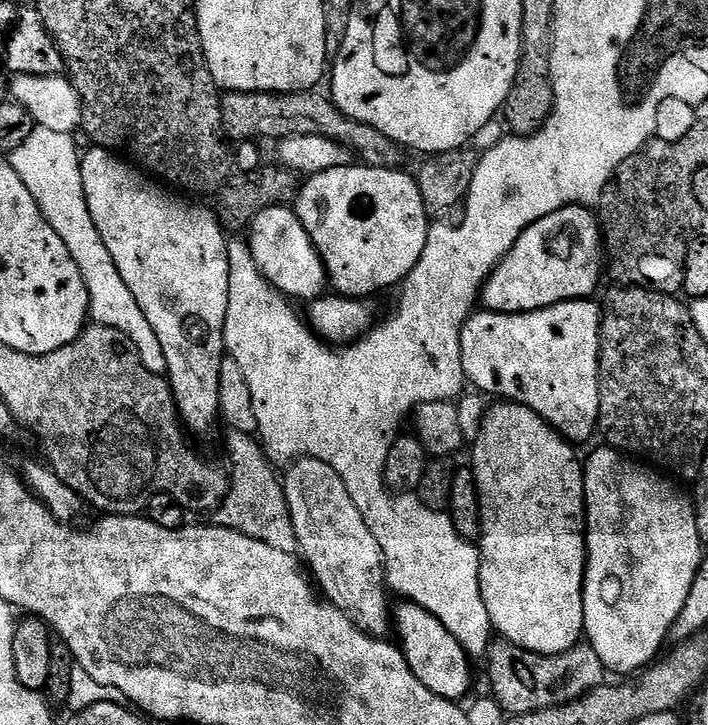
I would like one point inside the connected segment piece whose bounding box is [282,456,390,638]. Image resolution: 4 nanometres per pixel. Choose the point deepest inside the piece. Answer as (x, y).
(348, 563)

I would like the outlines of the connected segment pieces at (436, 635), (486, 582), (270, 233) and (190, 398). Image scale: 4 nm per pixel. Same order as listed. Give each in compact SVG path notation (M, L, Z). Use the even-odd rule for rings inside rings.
M407 602L397 605L394 608L394 632L400 635L399 643L404 657L410 670L414 670L418 682L442 698L453 702L463 701L463 696L472 684L472 668L468 665L470 657L458 638L454 638L454 634L450 634L450 630L446 630L446 626L434 618L434 614L422 610L422 606Z
M496 402L496 404L487 409L484 414L484 420L480 424L480 432L476 435L472 448L472 461L470 461L470 467L472 473L476 476L476 489L480 495L480 538L478 541L478 547L480 549L480 589L482 590L482 602L486 602L486 614L490 614L490 622L493 629L503 639L507 640L510 644L516 644L519 648L525 648L531 652L537 652L538 654L562 654L566 650L570 650L575 644L581 643L582 637L585 635L584 631L584 567L588 564L588 543L584 537L586 531L586 517L584 514L584 469L582 467L581 457L576 457L576 452L571 443L564 443L559 435L554 434L552 427L545 424L543 420L539 419L534 412L528 411L520 404L513 404L511 402Z
M291 207L271 208L258 214L250 225L251 232L250 247L254 262L279 292L303 302L311 302L325 295L328 273L324 271L324 263L316 253L312 239L306 234L302 222Z
M95 146L89 149L80 157L80 169L90 218L94 218L94 226L98 226L102 242L106 242L110 258L114 258L114 266L118 266L118 274L122 274L122 282L126 282L130 294L134 294L134 302L138 302L142 314L146 314L150 330L154 330L158 342L162 342L162 354L168 367L166 379L185 429L192 434L208 432L216 420L218 424L221 419L218 382L222 362L226 358L224 323L230 298L229 237L211 207L191 204L188 201L191 199L161 186L115 152Z

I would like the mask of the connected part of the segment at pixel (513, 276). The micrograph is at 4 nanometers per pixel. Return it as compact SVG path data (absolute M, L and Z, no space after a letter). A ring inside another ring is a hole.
M567 204L565 208L554 210L550 214L546 214L546 218L542 218L538 222L531 224L531 226L518 237L512 249L498 262L496 269L494 269L488 276L488 279L485 280L482 289L482 304L483 307L490 312L533 312L534 310L542 310L555 304L561 304L563 300L587 300L593 295L592 291L595 290L596 283L600 280L600 272L602 276L602 237L600 235L600 221L594 215L591 207L582 204Z

